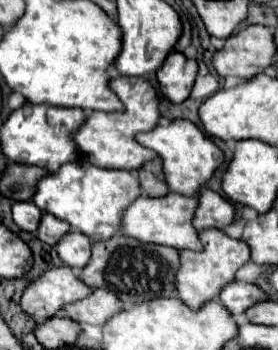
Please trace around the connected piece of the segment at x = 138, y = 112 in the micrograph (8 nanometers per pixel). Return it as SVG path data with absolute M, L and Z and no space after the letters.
M118 77L118 79L110 81L110 87L120 97L120 101L124 103L126 111L124 113L94 111L92 115L88 115L86 123L74 135L74 141L84 151L88 161L94 163L96 167L138 171L142 167L142 163L148 163L148 161L158 157L156 151L142 147L136 141L136 135L152 131L158 125L158 119L160 119L158 103L160 101L158 101L156 89L150 85L150 81L146 77Z

